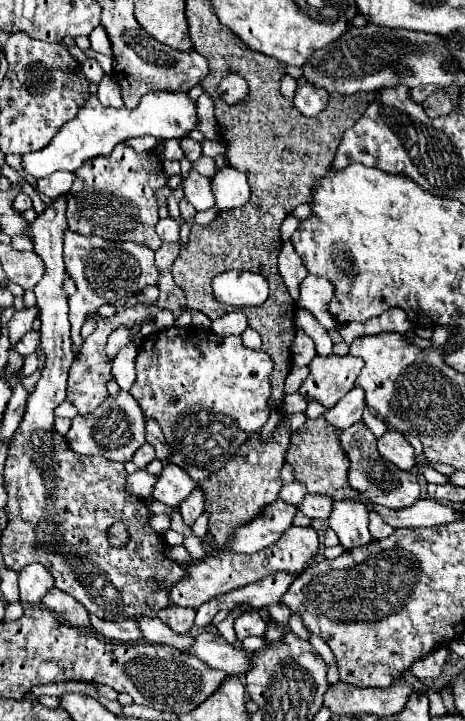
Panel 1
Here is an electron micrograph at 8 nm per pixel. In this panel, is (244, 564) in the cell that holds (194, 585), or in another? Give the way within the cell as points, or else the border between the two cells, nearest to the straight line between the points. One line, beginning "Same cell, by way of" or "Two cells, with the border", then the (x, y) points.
Same cell, by way of (229, 585), (245, 565)

